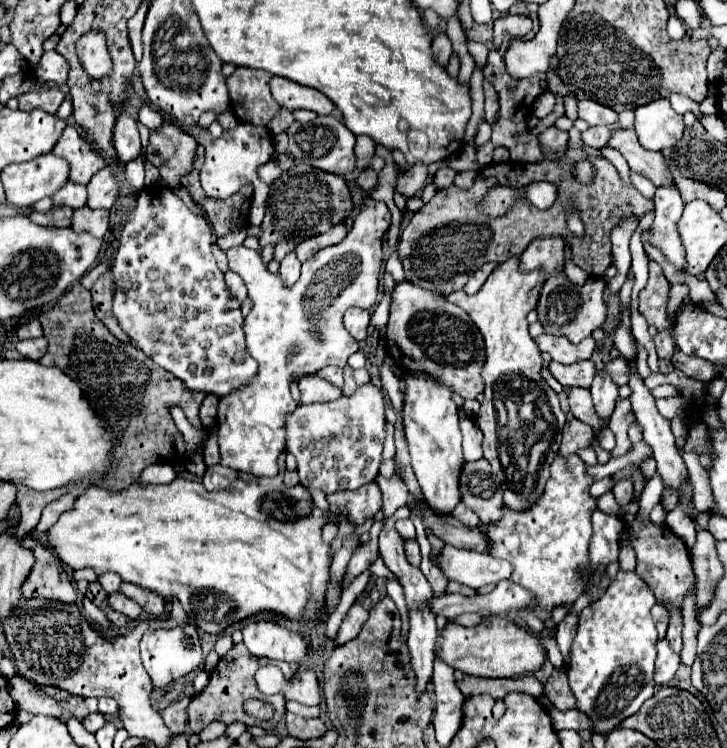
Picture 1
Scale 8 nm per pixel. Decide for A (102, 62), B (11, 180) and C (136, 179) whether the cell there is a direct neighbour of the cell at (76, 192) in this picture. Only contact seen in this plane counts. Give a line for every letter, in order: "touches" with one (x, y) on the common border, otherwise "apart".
A: apart
B: touches (60, 188)
C: apart

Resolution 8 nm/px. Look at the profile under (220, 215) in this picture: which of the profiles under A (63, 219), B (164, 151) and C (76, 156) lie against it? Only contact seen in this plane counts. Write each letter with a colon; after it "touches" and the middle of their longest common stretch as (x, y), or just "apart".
A: apart
B: touches (191, 167)
C: apart

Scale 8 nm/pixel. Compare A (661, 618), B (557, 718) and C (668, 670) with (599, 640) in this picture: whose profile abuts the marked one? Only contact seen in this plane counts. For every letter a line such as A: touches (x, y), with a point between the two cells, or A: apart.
A: touches (654, 622)
B: touches (586, 717)
C: touches (654, 662)

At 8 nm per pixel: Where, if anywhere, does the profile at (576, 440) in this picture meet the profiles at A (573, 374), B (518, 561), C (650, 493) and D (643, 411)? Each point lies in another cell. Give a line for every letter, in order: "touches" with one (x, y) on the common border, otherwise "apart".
A: apart
B: touches (567, 455)
C: apart
D: apart

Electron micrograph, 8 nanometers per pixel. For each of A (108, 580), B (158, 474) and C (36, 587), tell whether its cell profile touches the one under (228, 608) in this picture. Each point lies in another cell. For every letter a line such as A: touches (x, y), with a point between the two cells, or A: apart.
A: touches (114, 573)
B: touches (155, 484)
C: touches (58, 556)

